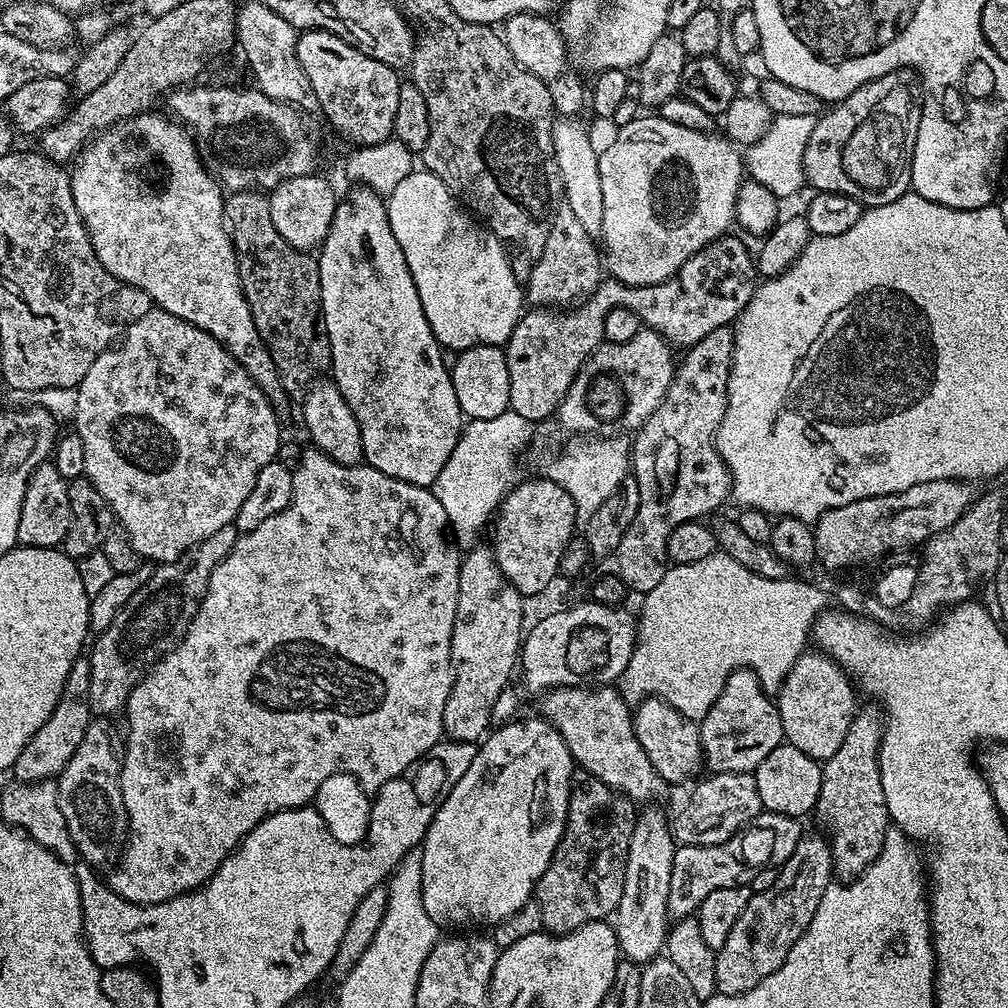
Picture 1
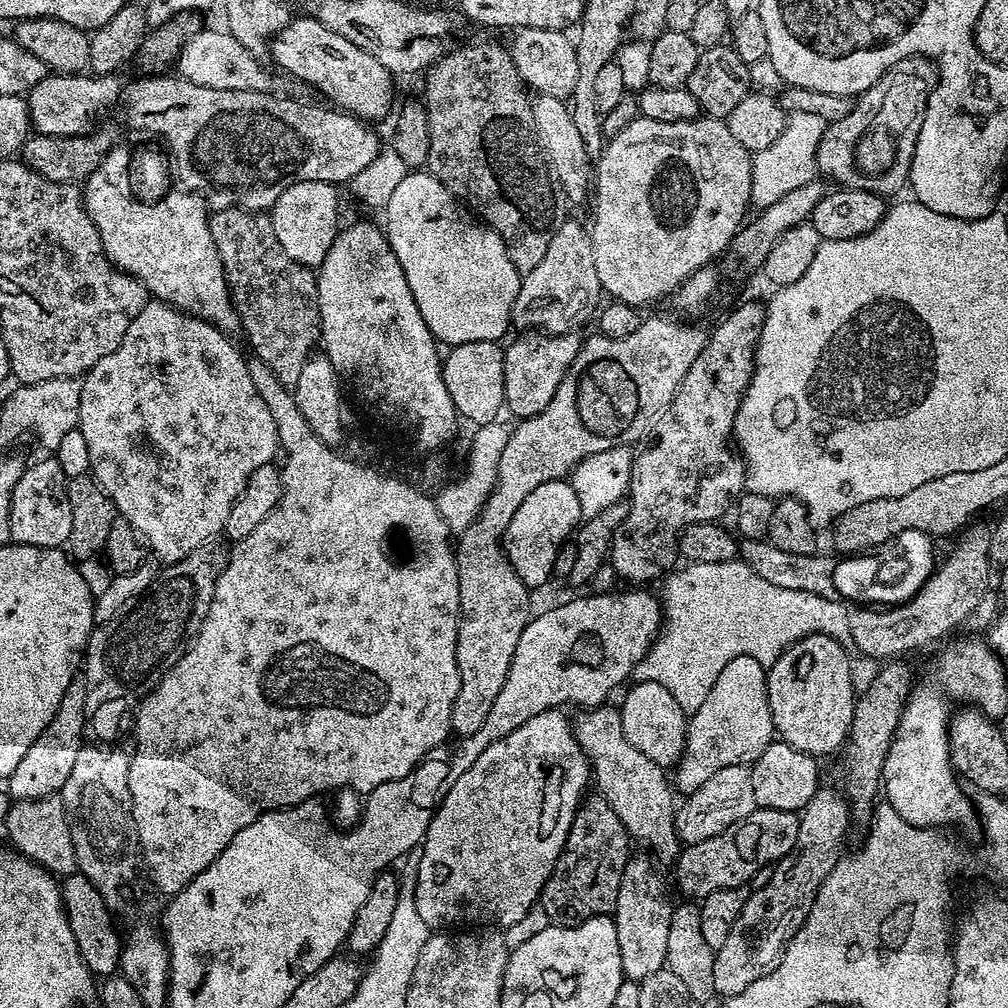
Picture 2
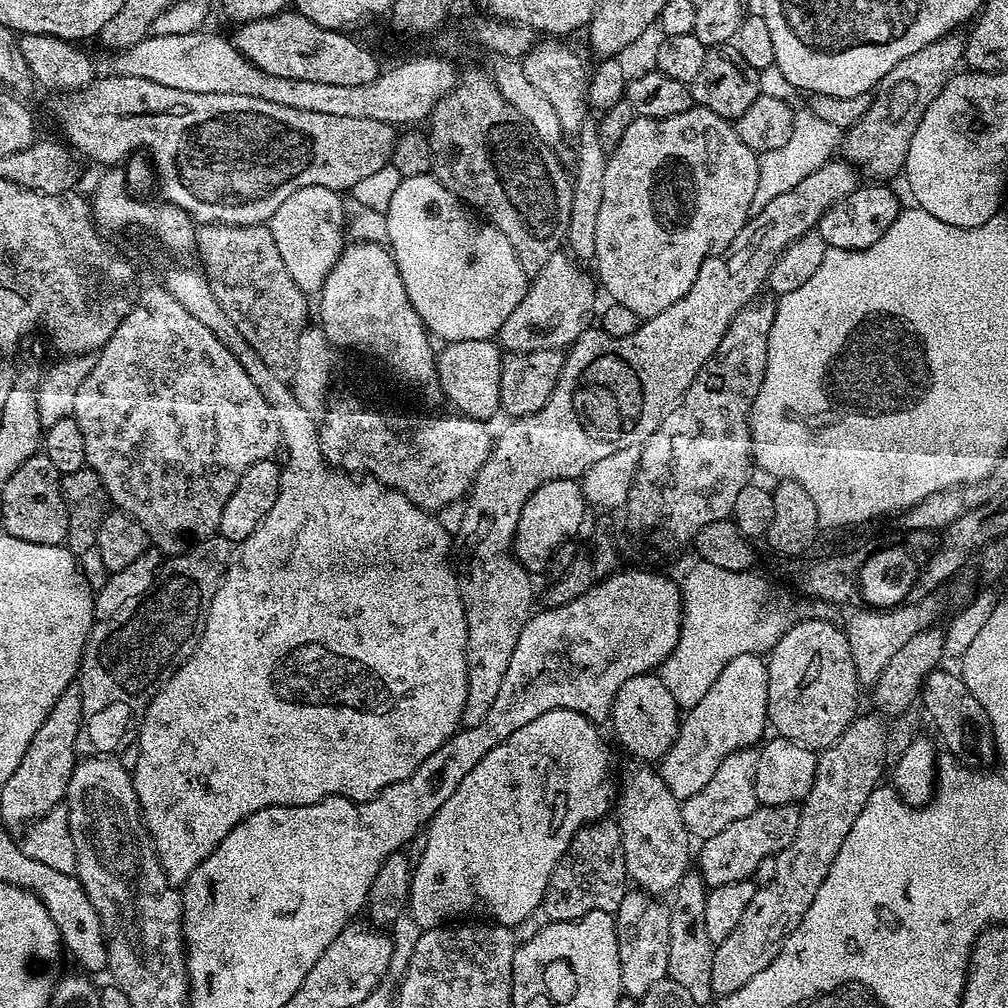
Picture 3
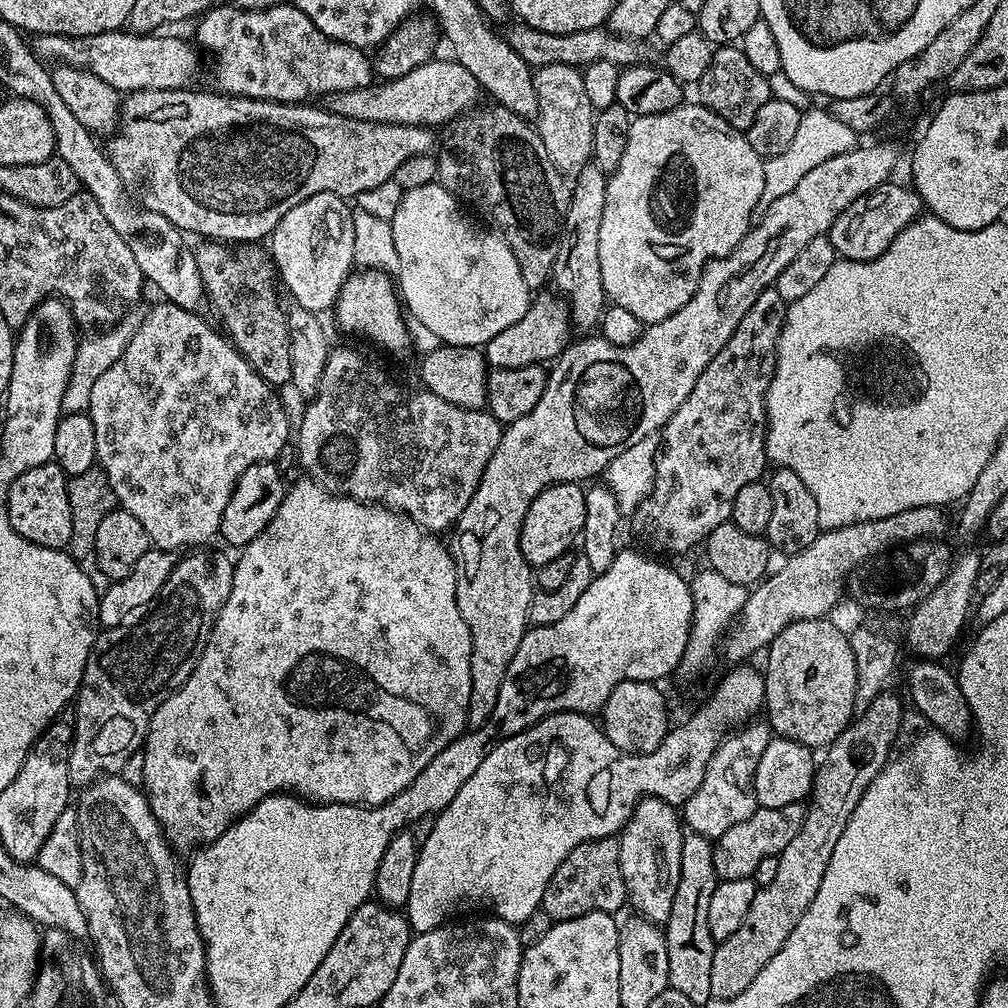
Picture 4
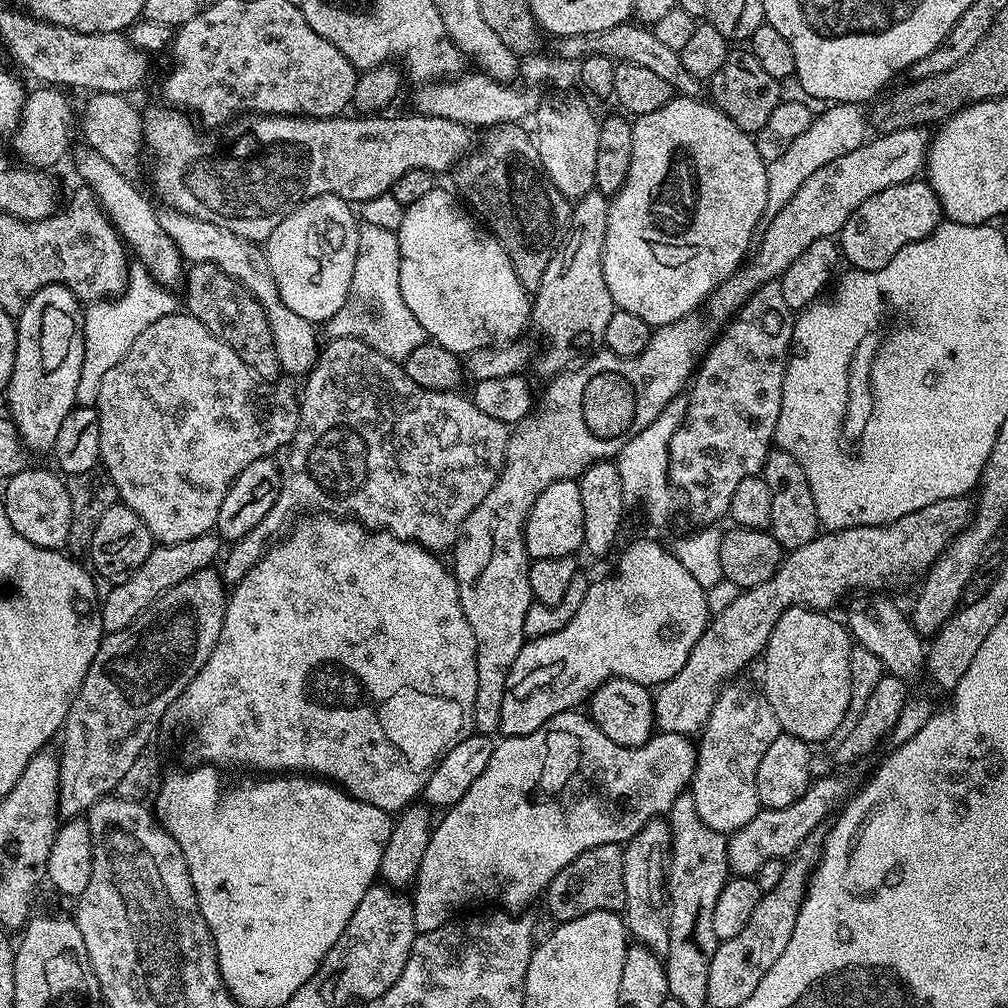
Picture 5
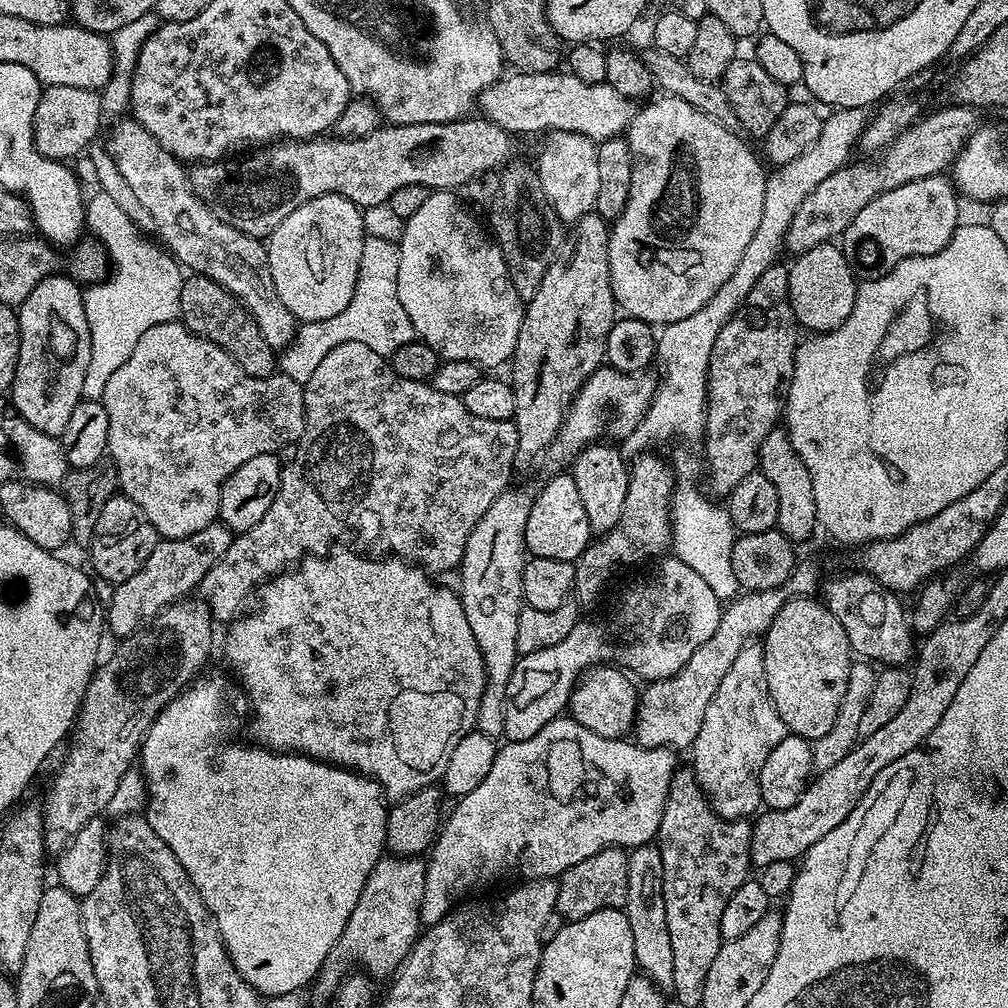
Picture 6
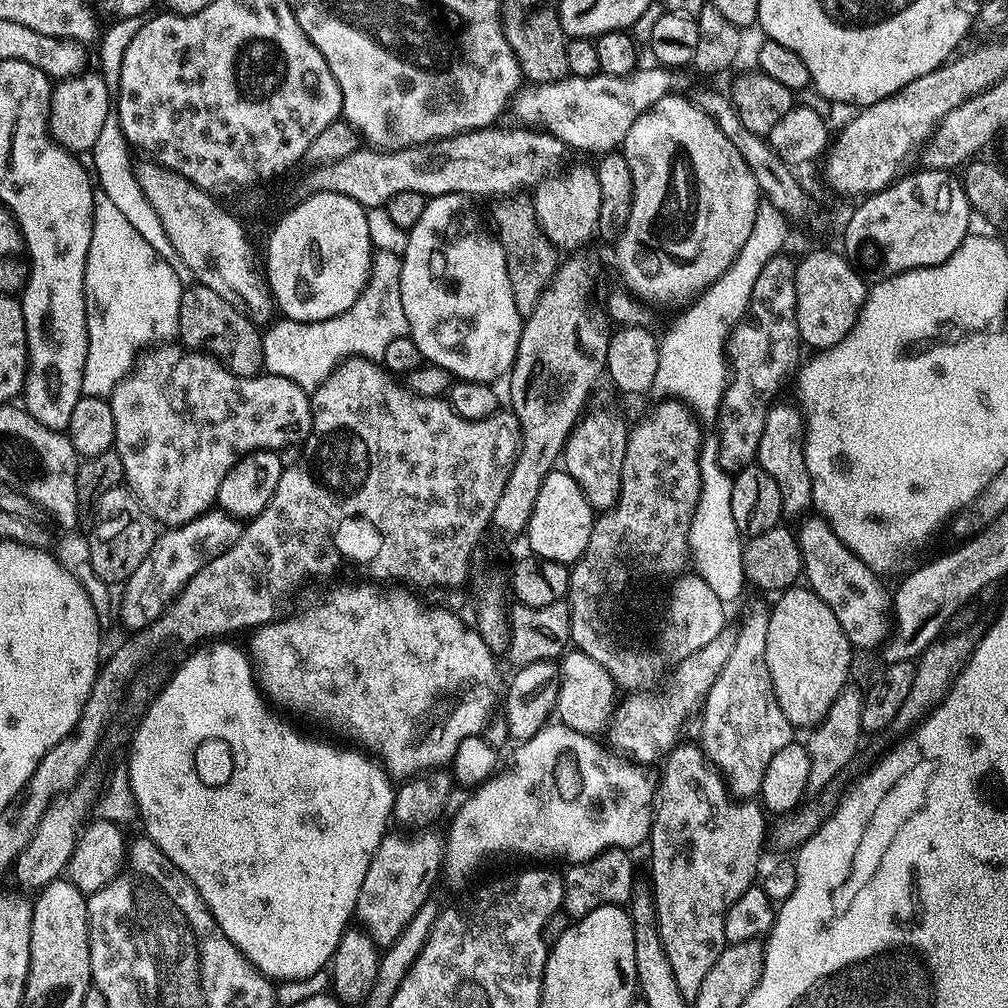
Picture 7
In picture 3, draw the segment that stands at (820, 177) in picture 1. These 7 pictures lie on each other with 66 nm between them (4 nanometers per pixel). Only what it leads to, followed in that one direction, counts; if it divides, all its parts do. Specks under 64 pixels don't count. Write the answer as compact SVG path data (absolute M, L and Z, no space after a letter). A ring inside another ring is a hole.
M959 31L950 32L947 36L922 46L922 50L914 50L914 54L902 58L902 62L898 62L898 66L894 66L894 70L890 70L890 74L886 74L880 79L880 83L872 96L870 110L853 128L847 129L843 133L842 156L845 161L861 173L864 171L868 178L876 182L891 181L891 176L895 172L897 175L903 169L906 154L910 150L910 138L914 138L914 134L919 132L920 123L930 106L930 102L934 102L934 98L938 98L938 94L947 86L954 73L961 67L959 64L962 64L964 60L966 40L963 35L961 37L960 35Z

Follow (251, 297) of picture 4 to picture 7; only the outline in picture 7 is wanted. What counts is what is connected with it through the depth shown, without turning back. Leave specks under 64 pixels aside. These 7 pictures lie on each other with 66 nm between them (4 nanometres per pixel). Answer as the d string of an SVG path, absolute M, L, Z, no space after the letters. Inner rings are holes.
M193 283L185 287L180 299L180 309L178 310L178 340L185 348L193 350L203 350L221 360L232 371L235 376L251 376L253 378L264 372L264 337L261 329L248 319L247 315L237 305L214 293L206 285Z

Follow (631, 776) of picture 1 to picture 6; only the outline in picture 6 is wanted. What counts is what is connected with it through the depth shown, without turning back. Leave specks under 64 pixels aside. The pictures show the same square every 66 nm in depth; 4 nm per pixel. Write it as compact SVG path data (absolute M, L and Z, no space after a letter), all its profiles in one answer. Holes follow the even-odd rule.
M655 843L643 844L628 852L626 886L626 902L622 911L630 922L637 969L655 982L661 992L671 993L674 986L674 950L670 947L670 930L666 926L666 902L662 894L662 854Z

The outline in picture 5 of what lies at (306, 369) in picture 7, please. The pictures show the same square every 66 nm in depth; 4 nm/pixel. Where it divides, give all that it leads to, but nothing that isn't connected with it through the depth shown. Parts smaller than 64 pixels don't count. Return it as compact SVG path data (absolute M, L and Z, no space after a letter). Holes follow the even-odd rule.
M361 223L358 230L358 258L354 258L354 278L342 310L327 321L328 336L337 340L353 336L366 342L378 354L403 362L414 350L425 344L424 328L410 314L410 306L402 299L400 285L400 238L382 226Z

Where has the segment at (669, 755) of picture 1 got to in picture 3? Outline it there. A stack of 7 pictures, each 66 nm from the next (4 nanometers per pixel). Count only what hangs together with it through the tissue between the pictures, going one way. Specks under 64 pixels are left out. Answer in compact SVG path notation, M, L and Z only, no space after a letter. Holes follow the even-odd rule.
M649 674L635 676L626 682L618 690L618 694L612 699L612 711L610 713L610 725L616 740L632 756L637 756L637 761L659 761L672 749L672 743L680 734L681 713L674 702L674 694L666 690L659 675Z

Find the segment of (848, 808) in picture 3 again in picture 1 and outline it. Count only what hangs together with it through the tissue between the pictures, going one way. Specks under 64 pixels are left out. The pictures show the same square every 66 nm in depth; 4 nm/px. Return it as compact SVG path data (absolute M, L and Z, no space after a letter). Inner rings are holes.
M801 835L794 854L785 864L780 865L774 886L761 893L753 892L750 902L746 902L746 910L738 922L734 922L734 930L730 930L730 938L726 938L726 946L718 949L716 954L716 991L722 996L746 994L762 982L762 978L770 978L782 962L786 962L786 954L802 938L806 926L810 926L810 918L814 918L814 910L818 910L818 902L822 902L822 894L833 883L832 847L823 835Z

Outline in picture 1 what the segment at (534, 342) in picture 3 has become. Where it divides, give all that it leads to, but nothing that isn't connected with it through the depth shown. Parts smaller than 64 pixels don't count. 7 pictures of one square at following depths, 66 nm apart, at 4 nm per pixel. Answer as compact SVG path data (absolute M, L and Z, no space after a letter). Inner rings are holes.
M567 206L556 209L542 258L526 282L526 300L532 306L572 306L591 294L602 279L602 252L597 241L574 218Z

